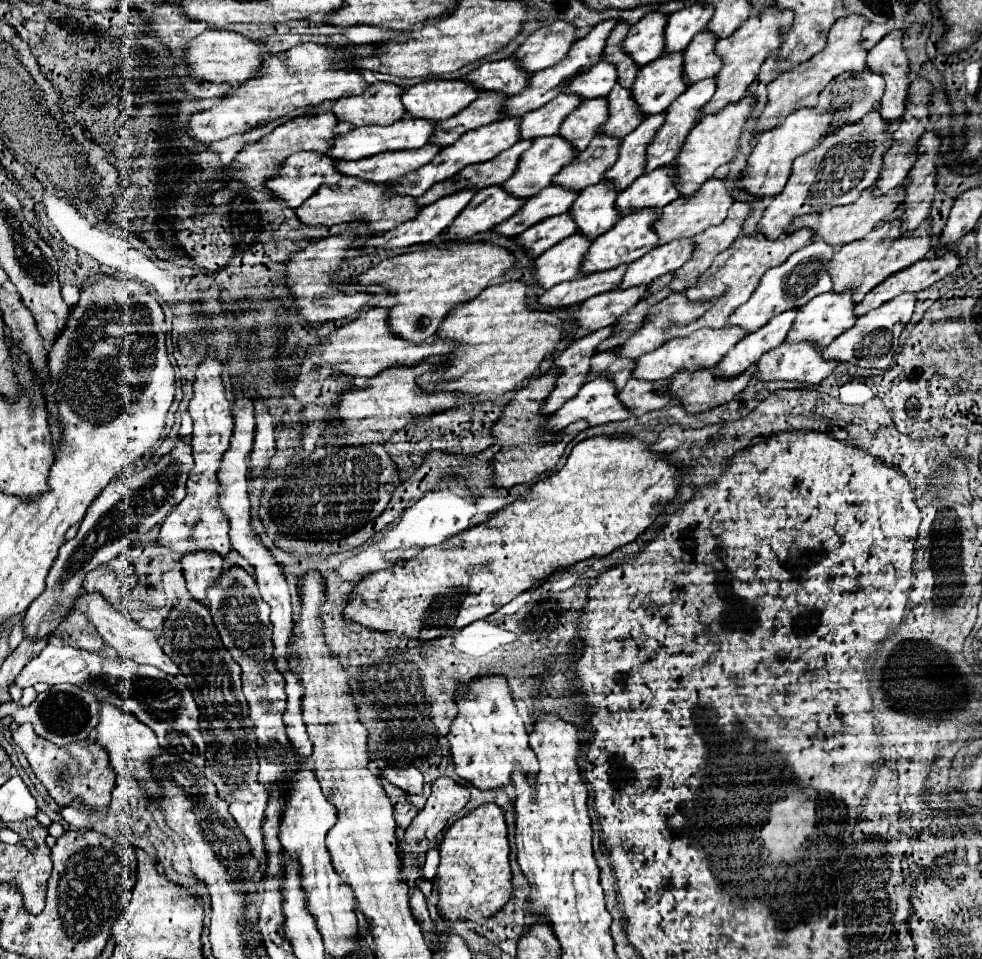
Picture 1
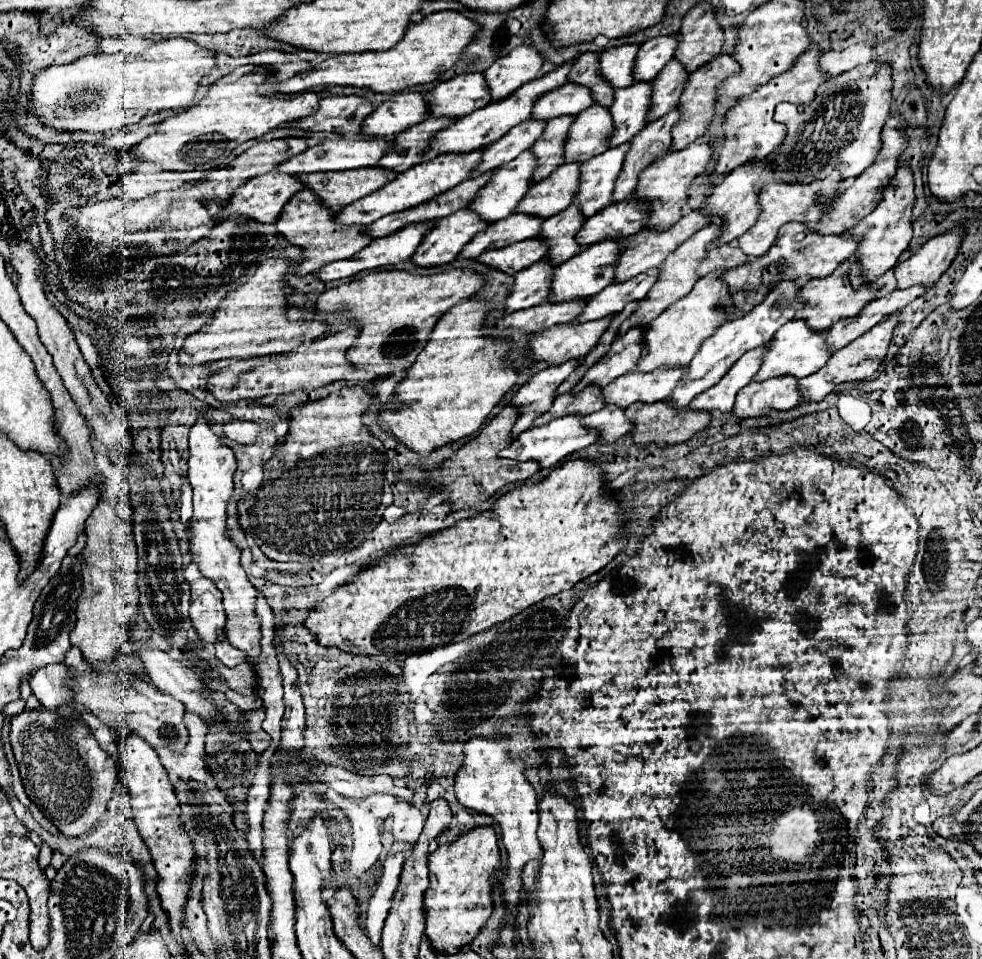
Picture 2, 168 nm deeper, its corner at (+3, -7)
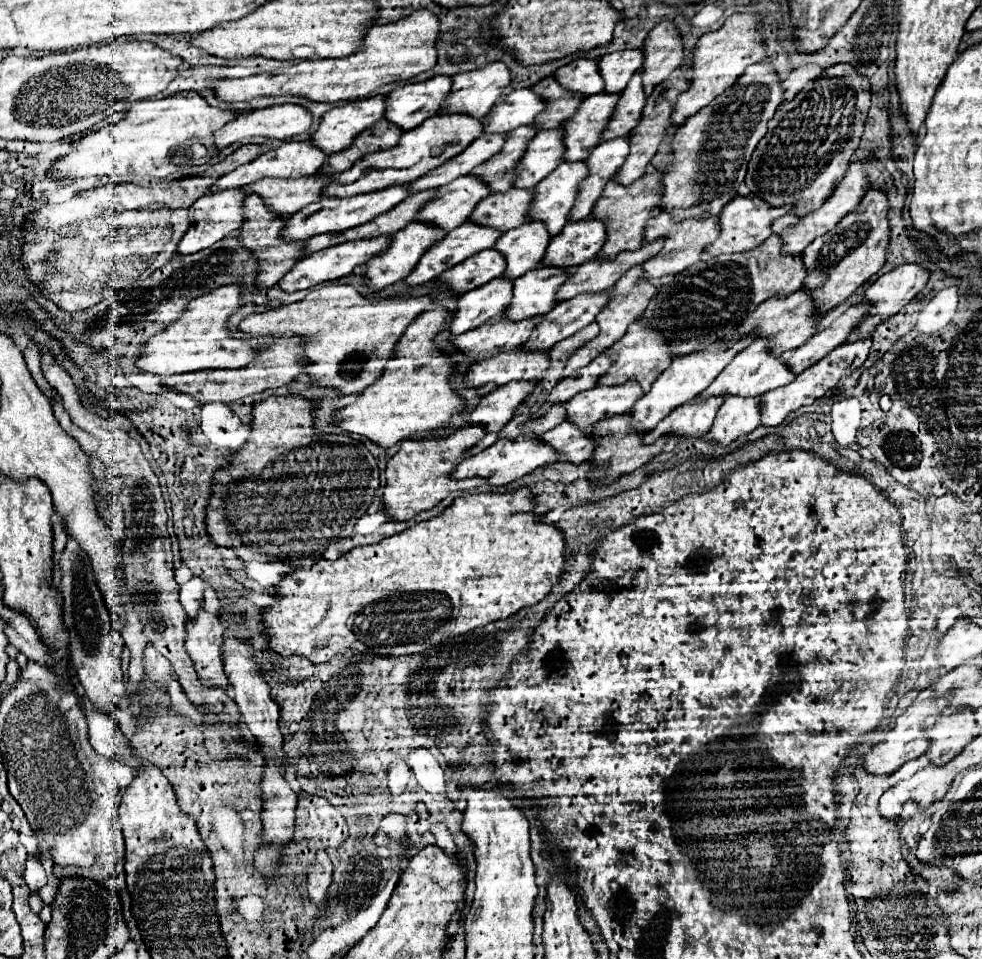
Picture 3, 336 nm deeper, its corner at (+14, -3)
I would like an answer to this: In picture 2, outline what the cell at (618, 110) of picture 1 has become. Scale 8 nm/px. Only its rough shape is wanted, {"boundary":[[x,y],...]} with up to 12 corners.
{"boundary":[[592,105],[576,115],[564,163],[584,163],[608,149],[612,115]]}

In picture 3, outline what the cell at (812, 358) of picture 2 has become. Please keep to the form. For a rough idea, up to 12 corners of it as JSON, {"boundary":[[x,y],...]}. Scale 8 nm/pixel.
{"boundary":[[755,339],[701,393],[755,397],[797,375]]}

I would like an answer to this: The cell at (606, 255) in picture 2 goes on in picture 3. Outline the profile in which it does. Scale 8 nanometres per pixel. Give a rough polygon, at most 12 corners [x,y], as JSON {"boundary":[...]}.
{"boundary":[[571,267],[533,269],[515,279],[509,319],[549,313]]}

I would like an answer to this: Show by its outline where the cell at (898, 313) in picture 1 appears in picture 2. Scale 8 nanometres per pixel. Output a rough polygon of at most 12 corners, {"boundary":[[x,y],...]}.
{"boundary":[[898,315],[836,351],[798,379],[800,403],[822,401],[840,383],[872,377]]}

